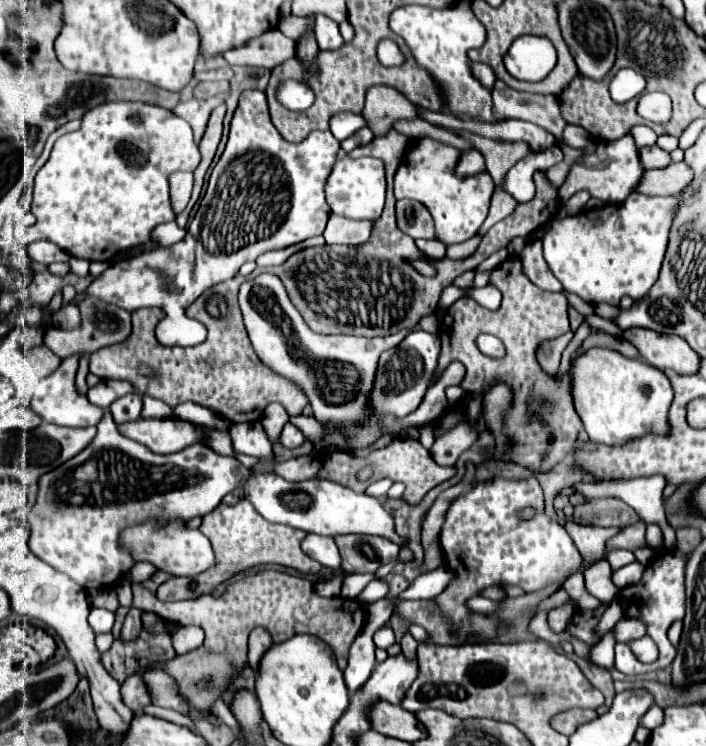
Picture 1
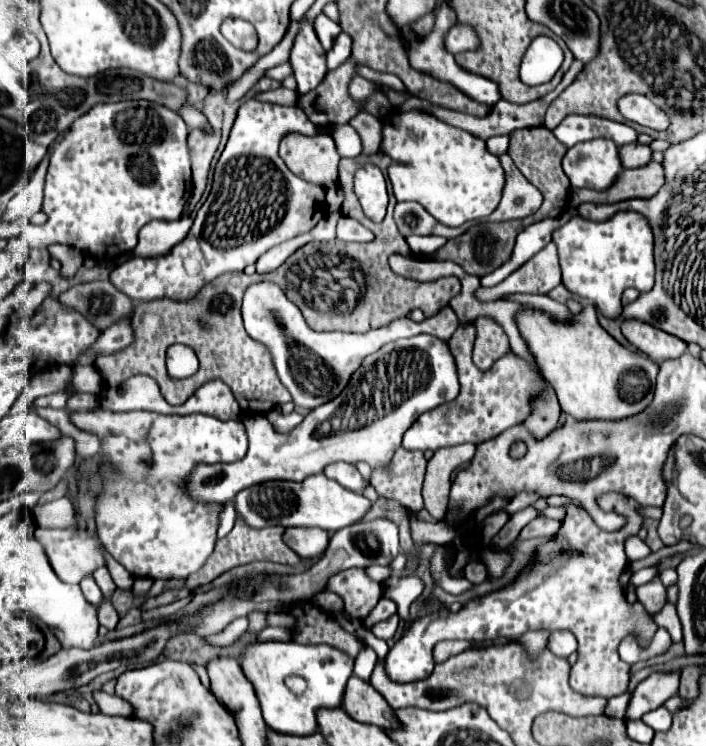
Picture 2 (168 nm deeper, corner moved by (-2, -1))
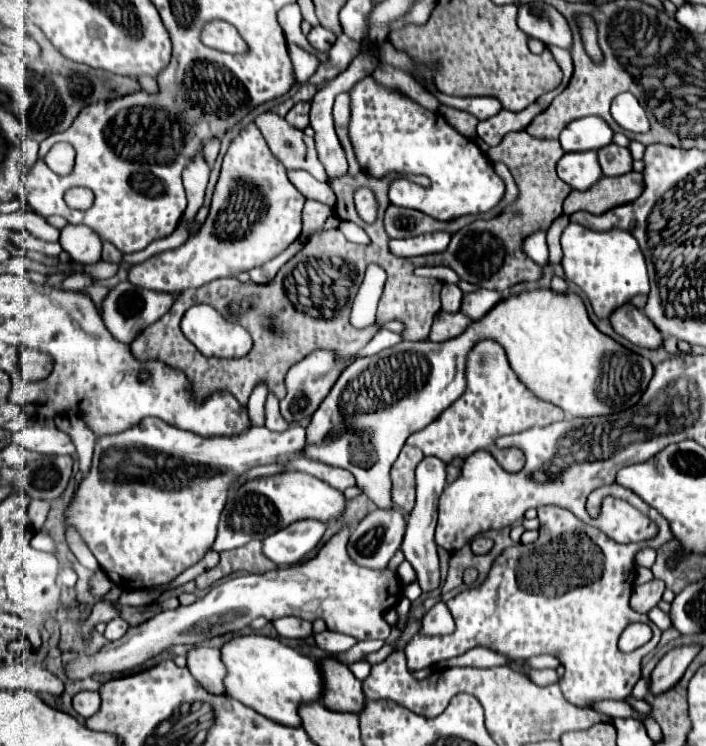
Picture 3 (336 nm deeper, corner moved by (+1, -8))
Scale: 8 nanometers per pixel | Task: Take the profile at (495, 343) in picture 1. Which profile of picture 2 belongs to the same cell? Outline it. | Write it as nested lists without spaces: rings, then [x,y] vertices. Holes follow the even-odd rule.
[[[461,324],[449,340],[451,352],[457,362],[461,392],[453,402],[425,412],[403,436],[403,448],[407,450],[439,450],[445,446],[457,446],[463,442],[481,444],[495,438],[499,432],[521,424],[529,414],[529,398],[541,394],[543,382],[531,372],[529,364],[517,354],[505,354],[493,364],[493,372],[481,372],[471,362],[471,350],[475,342],[475,330],[471,324]]]

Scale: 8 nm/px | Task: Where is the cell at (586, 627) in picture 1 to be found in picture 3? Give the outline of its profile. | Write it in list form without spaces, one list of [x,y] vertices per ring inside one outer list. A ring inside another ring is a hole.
[[[608,485],[602,487],[602,491],[632,501],[636,509],[656,521],[660,529],[658,535],[644,543],[620,545],[600,529],[580,523],[580,519],[566,509],[556,505],[538,507],[540,537],[530,545],[520,543],[504,549],[492,563],[482,585],[458,593],[458,601],[454,603],[456,631],[452,635],[414,635],[404,649],[408,669],[424,669],[432,663],[464,655],[474,647],[486,647],[516,661],[548,653],[566,669],[566,679],[560,679],[560,689],[570,703],[588,707],[594,701],[622,701],[628,697],[640,679],[642,657],[658,645],[662,633],[646,615],[634,613],[628,605],[636,577],[632,559],[644,547],[662,547],[672,539],[672,531],[668,521],[630,489]],[[618,491],[624,491],[624,495]],[[630,623],[646,623],[652,627],[654,635],[644,647],[632,653],[622,653],[618,649],[618,637]]]

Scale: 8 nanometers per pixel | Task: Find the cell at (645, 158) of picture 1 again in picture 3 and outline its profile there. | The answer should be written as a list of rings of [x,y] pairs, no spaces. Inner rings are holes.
[[[614,143],[598,149],[598,163],[600,163],[604,175],[608,175],[608,177],[616,177],[616,175],[624,175],[624,173],[632,171],[630,151],[626,147],[618,147]]]

